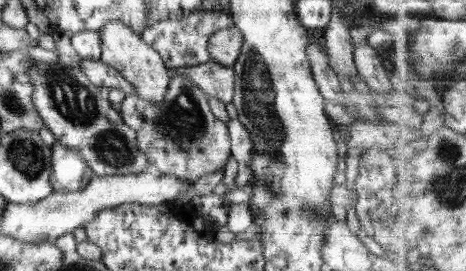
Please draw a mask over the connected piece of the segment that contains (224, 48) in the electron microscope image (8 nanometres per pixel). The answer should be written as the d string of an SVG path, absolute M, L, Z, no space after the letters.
M235 26L216 31L208 41L211 62L233 67L240 56L242 45L242 33Z

